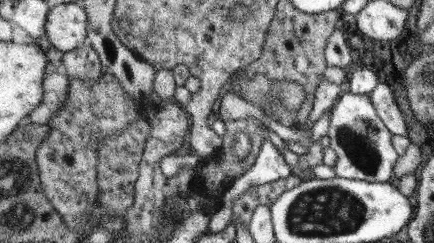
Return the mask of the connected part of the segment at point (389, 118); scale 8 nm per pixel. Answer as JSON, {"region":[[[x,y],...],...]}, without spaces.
{"region":[[[379,82],[371,94],[369,94],[373,108],[377,112],[377,116],[381,118],[381,122],[385,124],[385,128],[389,130],[391,136],[407,136],[407,126],[403,120],[401,110],[397,108],[395,100],[393,100],[393,92],[387,86],[387,82]]]}

